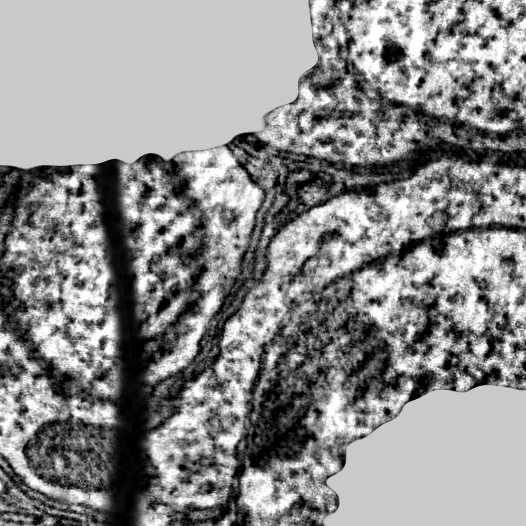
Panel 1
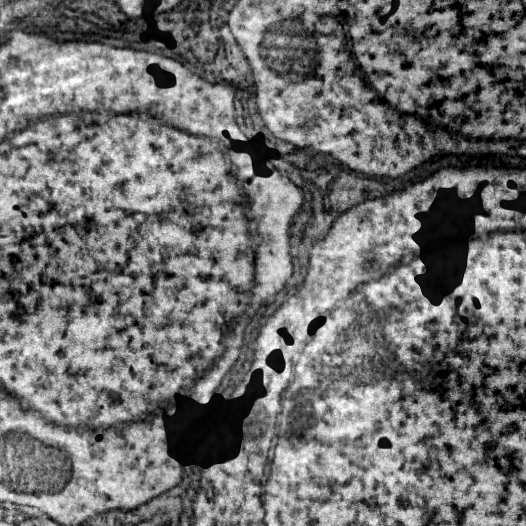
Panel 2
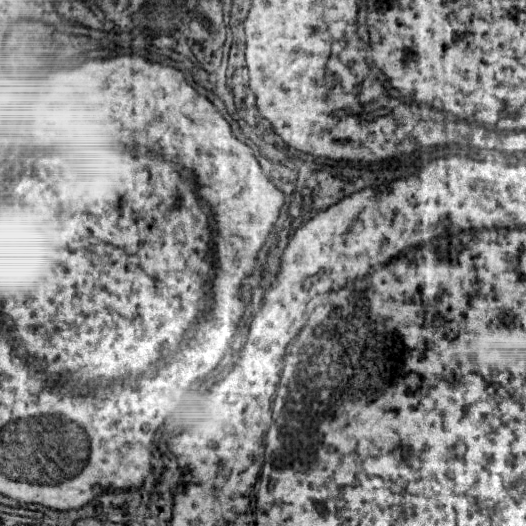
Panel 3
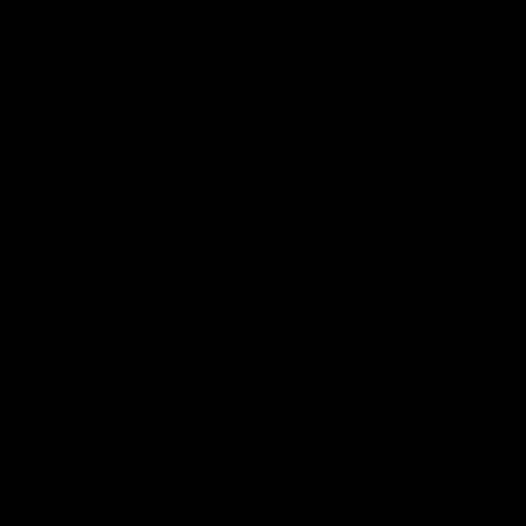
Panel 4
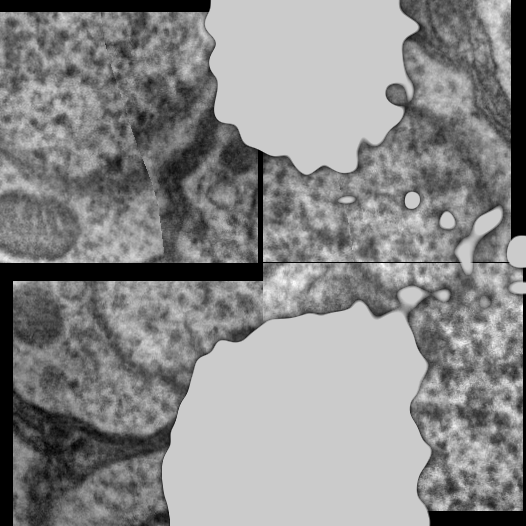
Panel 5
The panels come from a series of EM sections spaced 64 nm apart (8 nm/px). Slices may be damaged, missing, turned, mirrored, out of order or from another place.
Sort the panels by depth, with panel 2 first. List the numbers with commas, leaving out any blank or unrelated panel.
2, 5, 1, 3

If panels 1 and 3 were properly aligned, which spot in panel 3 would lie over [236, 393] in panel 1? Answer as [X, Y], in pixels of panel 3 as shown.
[261, 394]

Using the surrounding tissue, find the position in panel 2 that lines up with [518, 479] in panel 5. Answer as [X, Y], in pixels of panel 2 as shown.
[525, 512]

